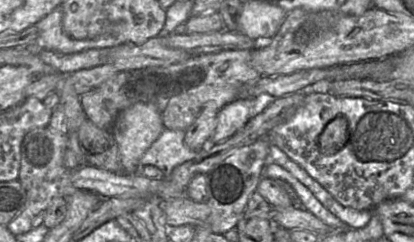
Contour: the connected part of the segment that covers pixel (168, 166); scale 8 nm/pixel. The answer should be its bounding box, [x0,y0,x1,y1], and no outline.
[140,128,200,177]

